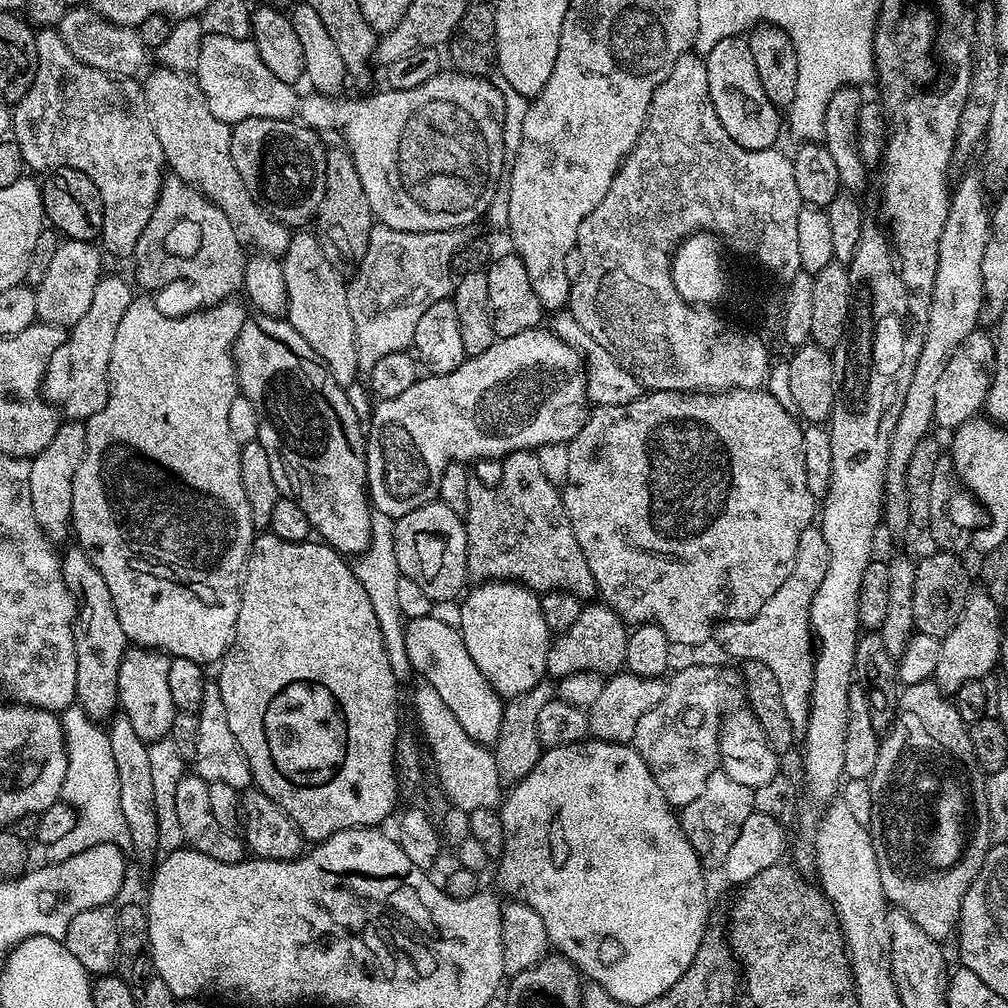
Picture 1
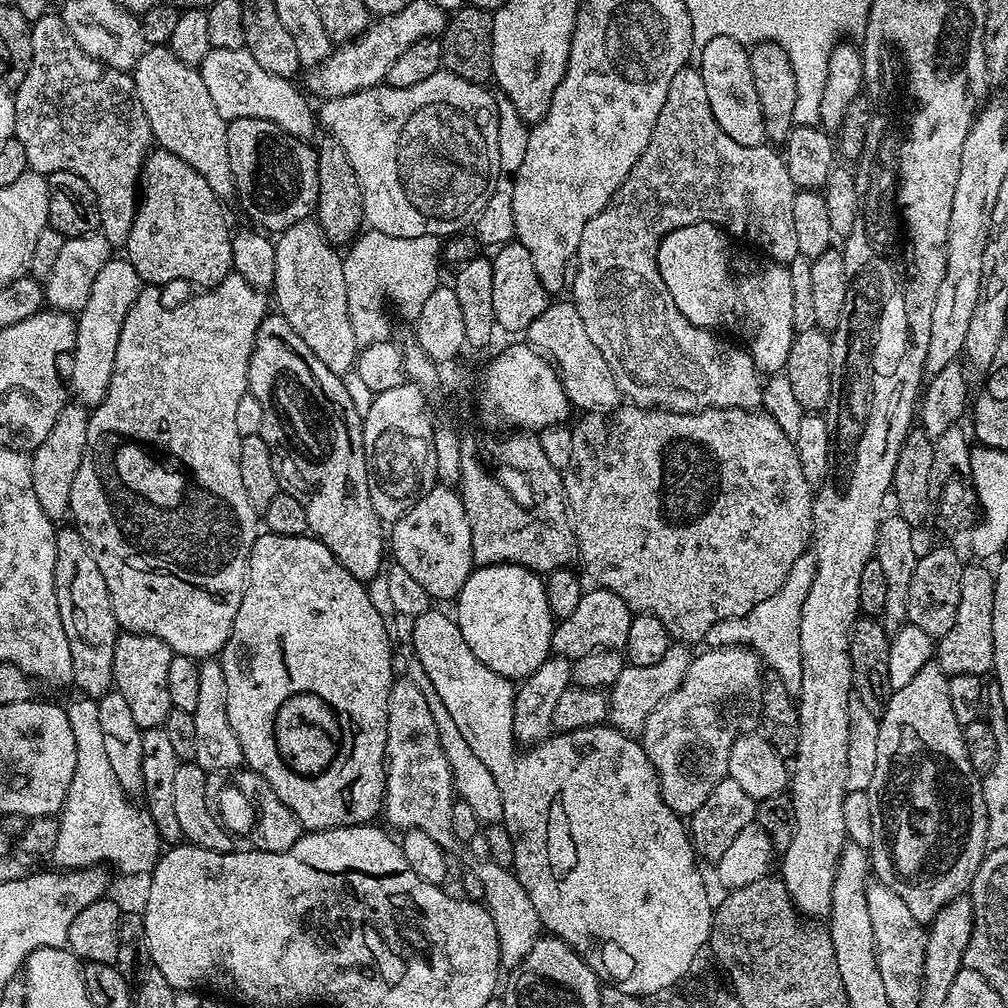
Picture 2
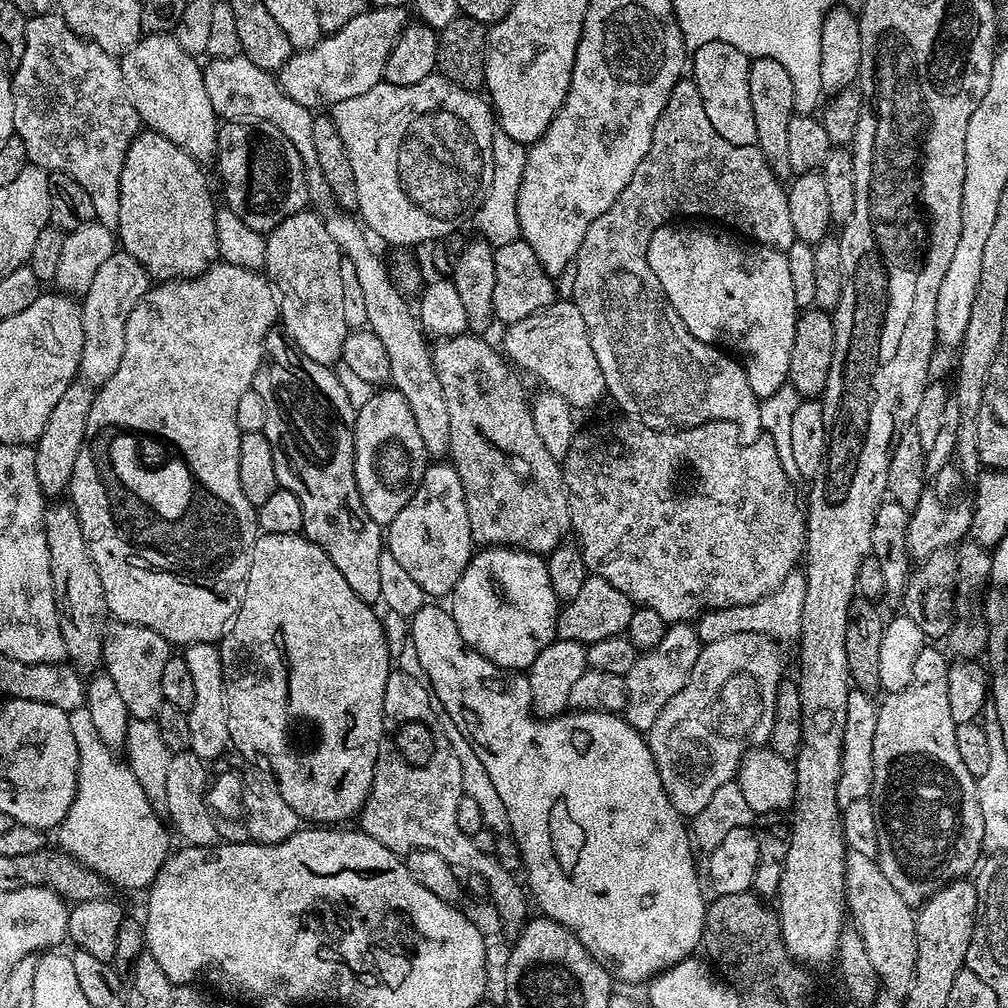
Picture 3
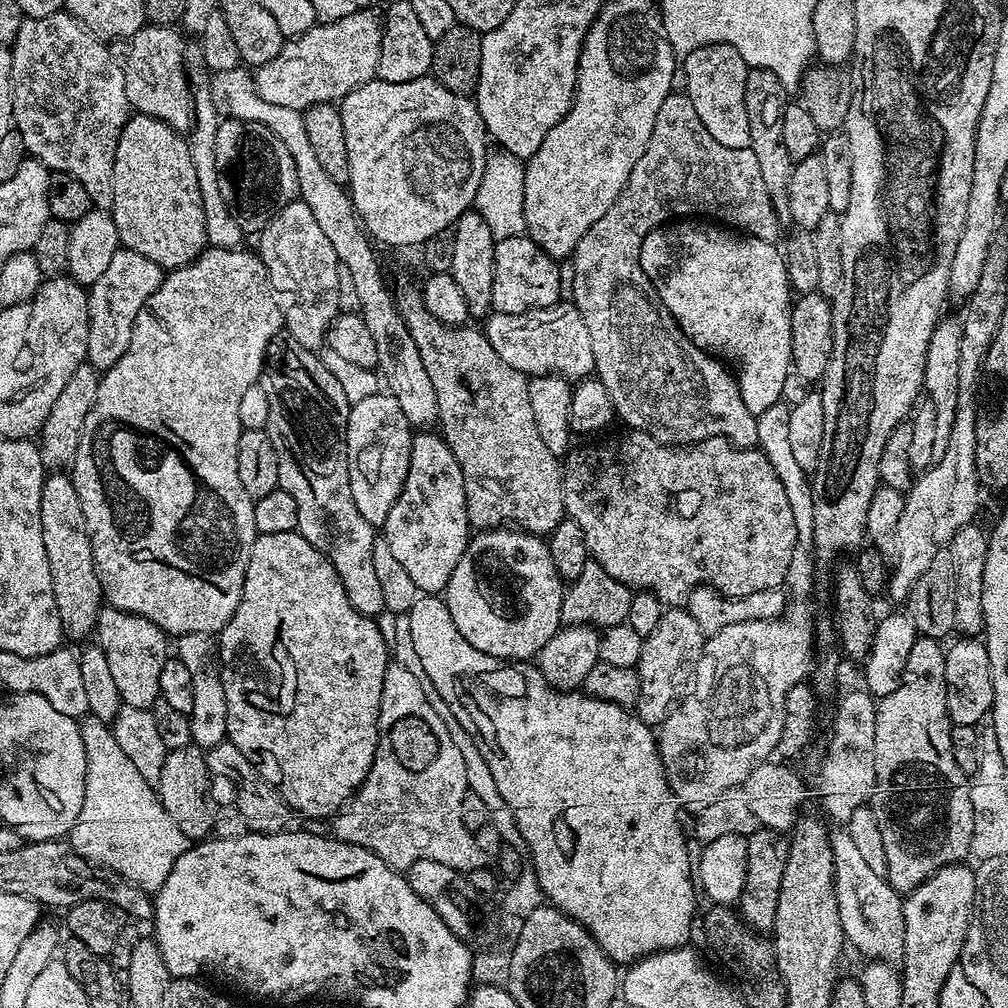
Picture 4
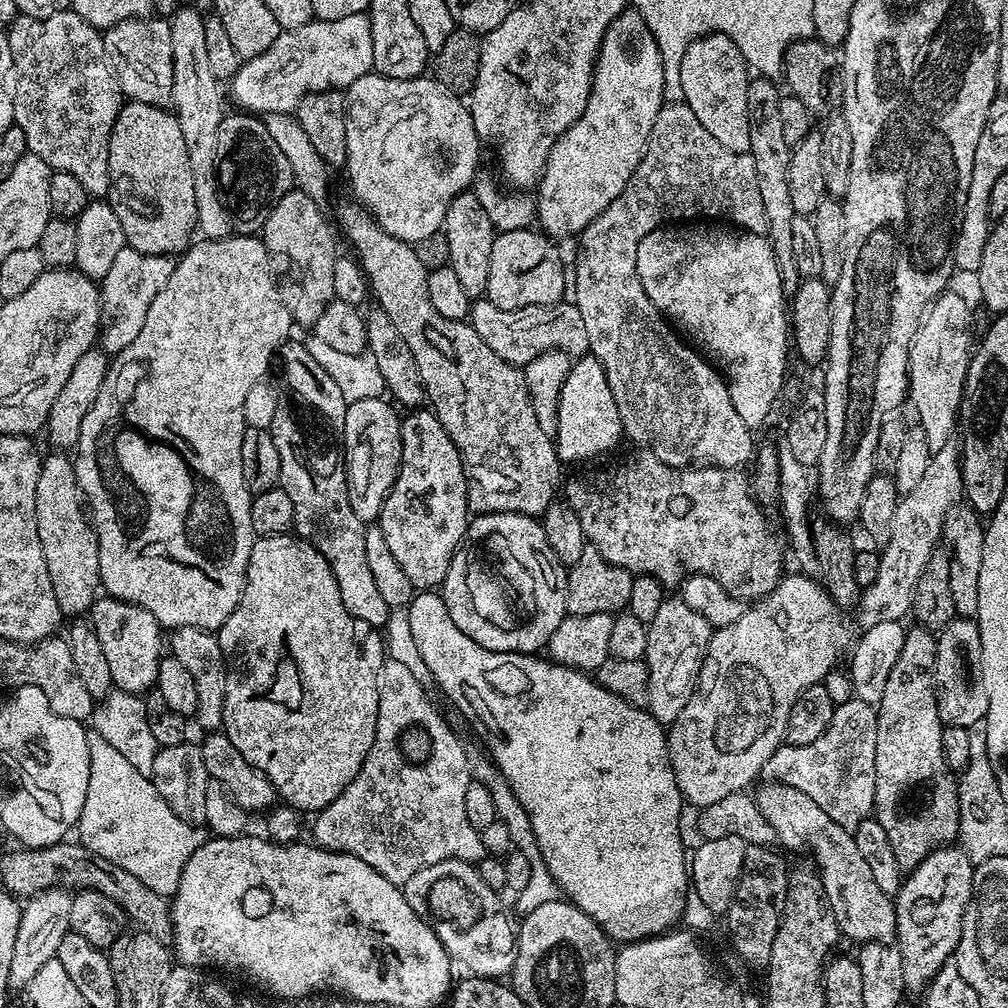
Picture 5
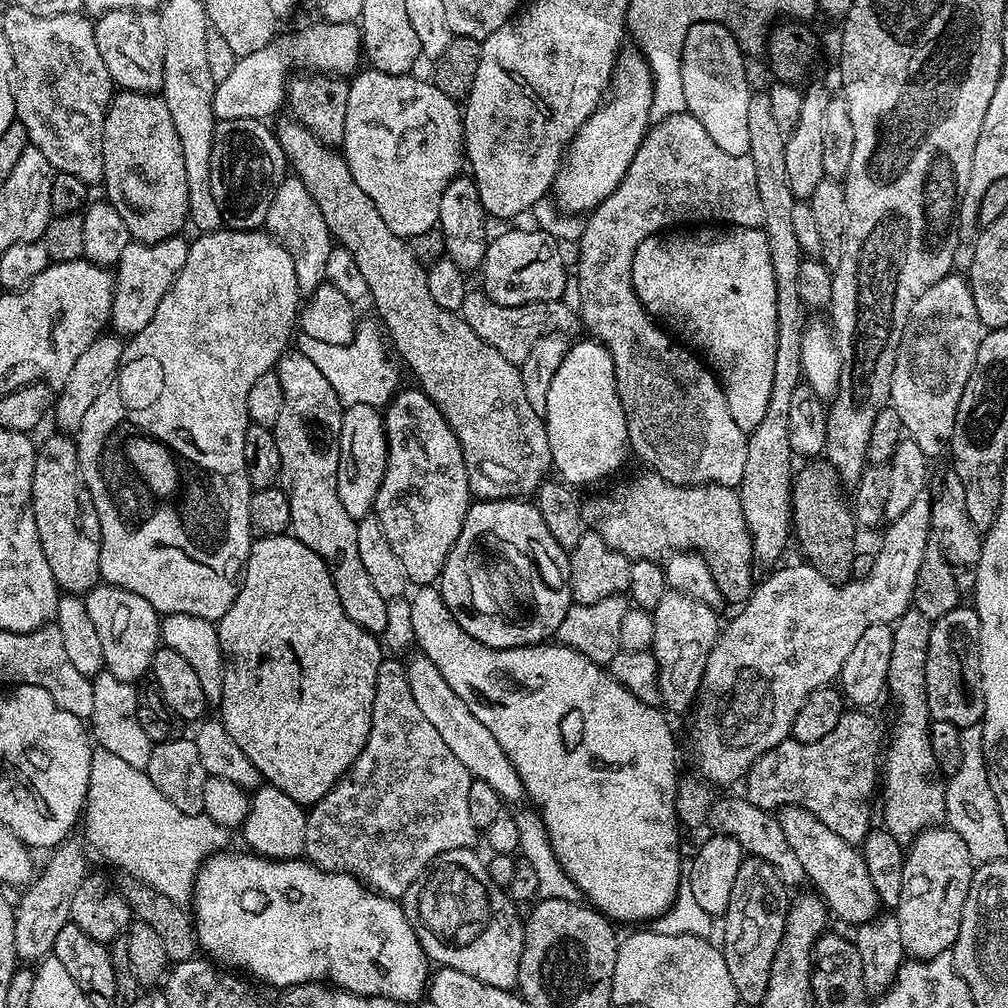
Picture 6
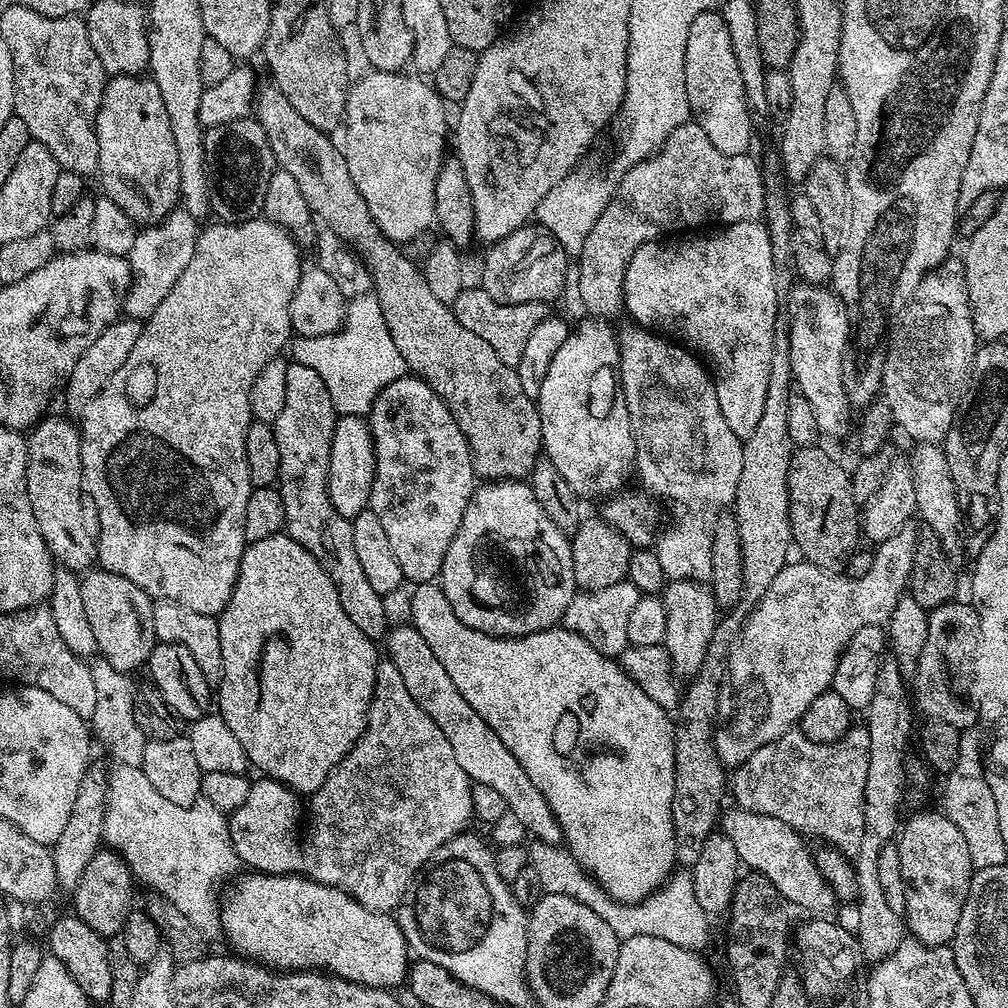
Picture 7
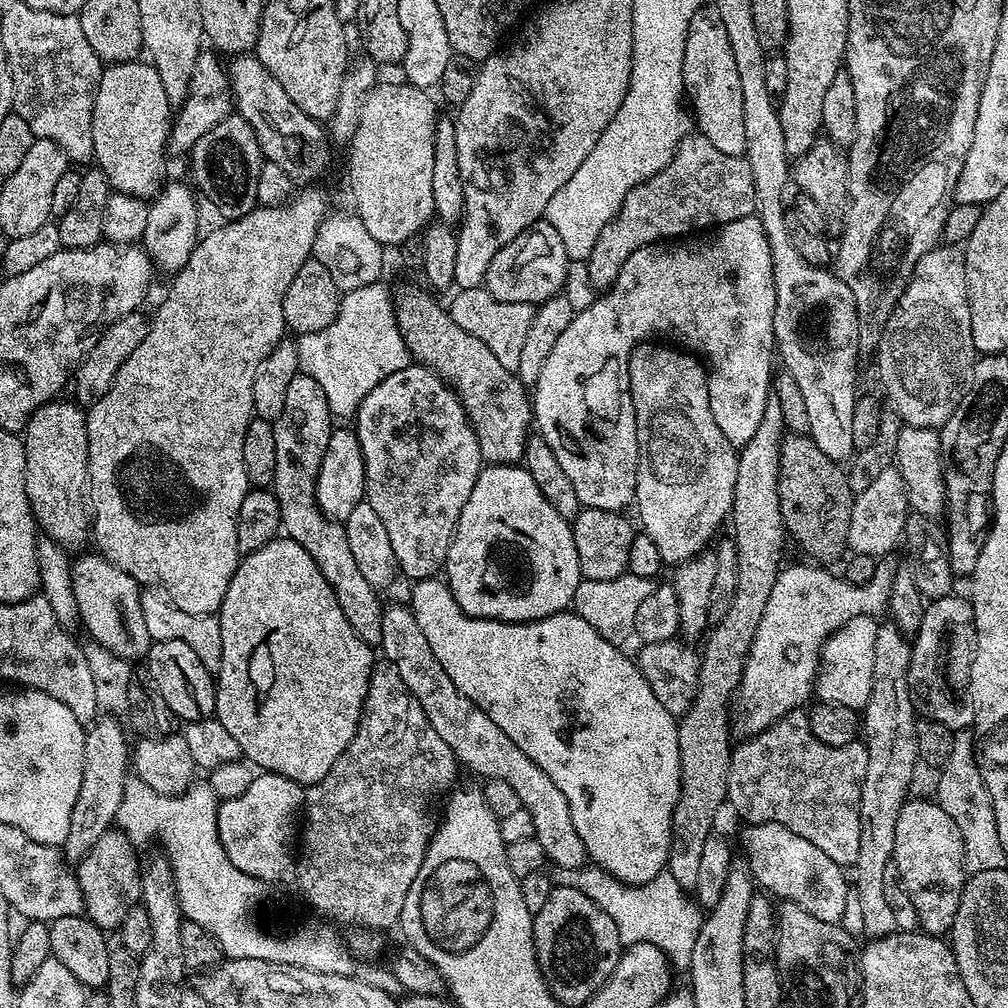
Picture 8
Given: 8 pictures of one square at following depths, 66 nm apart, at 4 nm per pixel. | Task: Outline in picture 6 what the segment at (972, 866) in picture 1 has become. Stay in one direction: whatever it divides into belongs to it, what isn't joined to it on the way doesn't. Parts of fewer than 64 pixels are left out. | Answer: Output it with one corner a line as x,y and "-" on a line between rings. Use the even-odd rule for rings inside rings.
915,606
903,612
891,625
894,647
890,650
890,670
888,671
887,691
896,699
896,721
892,724
892,737
887,737
886,751
882,756
882,790
884,786
884,824
883,831
890,833
903,846
915,840
919,832
935,828
945,823
946,776
941,772
931,749
929,734
930,717
926,702
926,650
930,646
932,621
926,618

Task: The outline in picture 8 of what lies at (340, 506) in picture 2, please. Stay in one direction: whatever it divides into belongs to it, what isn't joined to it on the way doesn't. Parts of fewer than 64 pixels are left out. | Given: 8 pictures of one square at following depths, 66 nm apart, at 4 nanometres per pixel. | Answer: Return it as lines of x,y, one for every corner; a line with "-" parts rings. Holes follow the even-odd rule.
297,374
290,381
286,390
286,406
282,406
282,414
278,414
272,426
278,466
274,466
270,488
278,498
280,523
287,539
298,542
298,546
302,546
302,550
314,558
318,570
322,570
322,578
330,582
334,598
338,598
338,606
342,606
342,614
346,614
346,622
354,626
354,634
358,634
362,642
378,646
382,642
381,593
370,586
362,570
358,570
358,562
354,562
354,553
350,551
350,541
346,539
343,523
326,518
316,501
318,470
334,427
328,396
326,389
318,386
318,382
309,376

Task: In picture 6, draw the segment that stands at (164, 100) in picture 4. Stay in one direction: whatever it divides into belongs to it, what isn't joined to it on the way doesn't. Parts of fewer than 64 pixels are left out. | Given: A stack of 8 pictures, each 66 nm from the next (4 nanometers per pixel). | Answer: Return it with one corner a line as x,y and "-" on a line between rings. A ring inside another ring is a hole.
127,8
110,10
95,17
92,29
94,42
98,42
98,54
110,70
110,78
117,89
126,92
160,92
162,86
162,58
164,39
159,15
155,11
143,12

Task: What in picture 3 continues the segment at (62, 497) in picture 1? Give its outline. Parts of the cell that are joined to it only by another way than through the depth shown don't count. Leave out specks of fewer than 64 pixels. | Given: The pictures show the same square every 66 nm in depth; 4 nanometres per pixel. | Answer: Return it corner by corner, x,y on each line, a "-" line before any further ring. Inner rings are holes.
73,382
70,386
66,386
62,398
58,398
58,403
54,405
54,410
46,422
46,430
42,430
42,434
36,439
34,474
45,497
60,498
65,495
68,479
74,474
74,462
78,462
78,450
82,450
84,445
86,422
93,395
93,385
87,382

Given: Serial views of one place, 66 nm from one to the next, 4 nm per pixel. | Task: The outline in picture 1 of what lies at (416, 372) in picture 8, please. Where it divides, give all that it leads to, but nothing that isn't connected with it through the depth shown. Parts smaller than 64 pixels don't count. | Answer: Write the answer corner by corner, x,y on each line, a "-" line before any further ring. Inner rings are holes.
437,498
399,517
395,525
394,558
398,558
401,576
415,582
433,602
452,600
465,591
464,580
469,579
468,547
461,513
450,510

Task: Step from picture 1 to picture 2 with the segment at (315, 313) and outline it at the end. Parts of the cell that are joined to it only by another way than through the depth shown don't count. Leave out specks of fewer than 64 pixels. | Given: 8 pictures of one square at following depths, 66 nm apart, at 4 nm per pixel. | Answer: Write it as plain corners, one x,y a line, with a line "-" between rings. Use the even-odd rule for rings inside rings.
309,218
298,222
294,226
290,226
284,232
279,233
274,240
276,246
276,253
274,254
274,282
272,288
276,292
276,304
279,315
286,318
286,322
290,322
290,326
294,326
294,330
298,334
298,338
302,338
306,342
306,346
310,346
310,350
314,350
314,354
318,358
318,362
326,365
326,370
330,370
334,375
343,377
347,372
353,371
356,363
356,354
358,345
354,338
354,326
350,326
350,314
346,306
346,278
344,277
344,262
341,253
324,237
324,232
320,228
319,223
315,219

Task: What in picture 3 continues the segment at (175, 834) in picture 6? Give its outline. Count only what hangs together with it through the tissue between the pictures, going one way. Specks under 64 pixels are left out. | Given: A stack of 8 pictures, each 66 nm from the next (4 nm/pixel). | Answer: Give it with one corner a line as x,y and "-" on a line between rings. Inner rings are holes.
82,707
68,713
68,717
70,734
74,734
74,742
78,745
78,782
74,802
58,829
59,847
68,851
80,864
97,872
103,880
108,881
109,885
116,887
117,884
120,888
147,890
152,887
158,870
162,870
170,855
169,825
152,808
145,791
142,790
128,764
113,749
108,748
106,742
102,742
94,722
90,719
90,710

